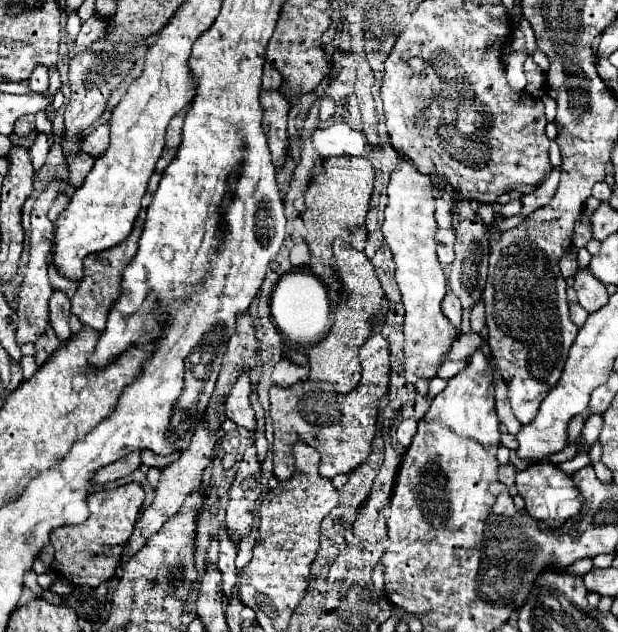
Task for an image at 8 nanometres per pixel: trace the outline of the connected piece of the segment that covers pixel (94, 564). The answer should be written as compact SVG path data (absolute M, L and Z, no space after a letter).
M128 483L110 491L98 491L88 497L90 517L74 527L60 527L54 529L50 535L50 541L56 549L54 555L54 571L58 571L64 579L68 579L72 585L90 585L98 587L106 581L110 581L120 567L122 561L122 549L128 543L134 523L140 515L140 507L144 501L144 491L138 483Z

